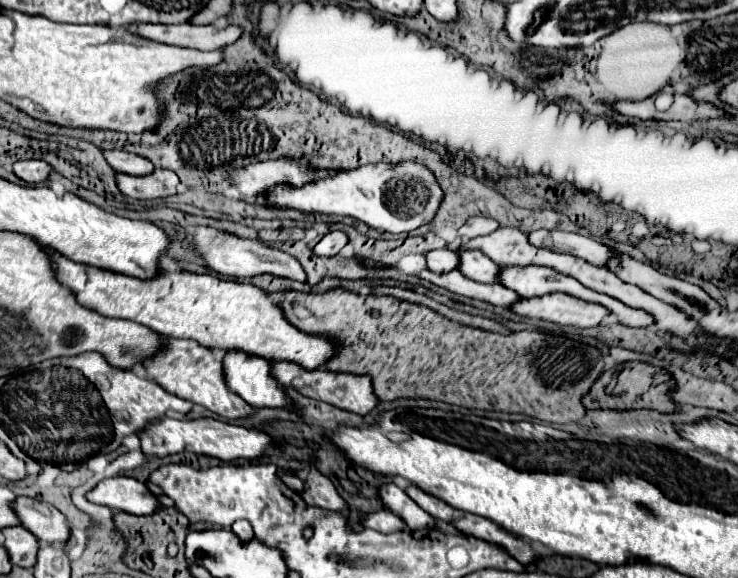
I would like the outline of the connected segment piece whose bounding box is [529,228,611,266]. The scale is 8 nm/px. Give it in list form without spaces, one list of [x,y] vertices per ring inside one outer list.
[[[535,230],[529,234],[529,242],[539,248],[547,248],[559,254],[571,254],[587,260],[595,266],[605,266],[605,258],[609,258],[611,248],[581,234],[561,232],[561,230]]]

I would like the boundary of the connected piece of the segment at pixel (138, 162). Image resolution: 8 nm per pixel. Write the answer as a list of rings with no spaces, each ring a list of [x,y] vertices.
[[[107,150],[103,154],[105,154],[105,160],[121,174],[147,176],[155,170],[155,166],[147,158],[141,158],[137,154],[129,154],[129,152],[123,152],[123,150]]]

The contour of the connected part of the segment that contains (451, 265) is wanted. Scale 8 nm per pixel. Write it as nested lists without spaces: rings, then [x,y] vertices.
[[[441,248],[441,250],[431,250],[425,254],[429,270],[437,270],[439,274],[445,270],[455,270],[457,268],[457,252]]]

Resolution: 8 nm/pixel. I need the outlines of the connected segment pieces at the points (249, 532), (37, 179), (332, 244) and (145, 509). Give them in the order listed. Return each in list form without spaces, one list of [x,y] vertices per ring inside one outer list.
[[[237,520],[237,522],[231,526],[231,530],[233,530],[241,540],[249,540],[249,538],[255,536],[255,534],[253,534],[253,528],[251,528],[251,524],[249,524],[247,520]]]
[[[21,160],[13,164],[13,174],[27,184],[41,184],[51,174],[51,168],[41,160]]]
[[[329,232],[327,236],[321,238],[321,242],[315,246],[317,256],[335,256],[339,250],[349,242],[345,232]]]
[[[117,476],[99,482],[87,494],[87,500],[137,516],[147,516],[161,510],[161,502],[155,498],[155,494],[151,494],[143,482],[129,476]]]

